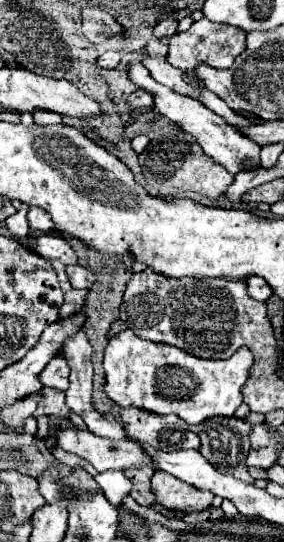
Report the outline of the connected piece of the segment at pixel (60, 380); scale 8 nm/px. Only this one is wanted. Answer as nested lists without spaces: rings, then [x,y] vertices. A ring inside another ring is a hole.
[[[56,355],[40,373],[40,383],[44,387],[56,389],[56,391],[66,391],[68,389],[68,373],[70,373],[70,369],[66,365],[66,359],[62,355]]]

